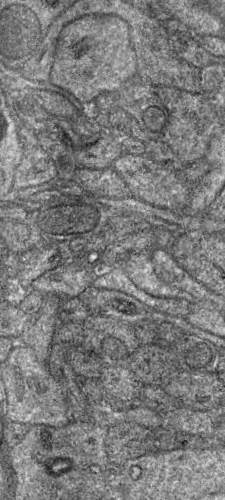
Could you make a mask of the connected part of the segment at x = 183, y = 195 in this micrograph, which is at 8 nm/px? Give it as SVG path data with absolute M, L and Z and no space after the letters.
M124 153L113 162L112 168L124 179L131 196L153 206L173 211L183 211L187 208L192 186L182 179L181 173L163 167L146 153L143 155Z

